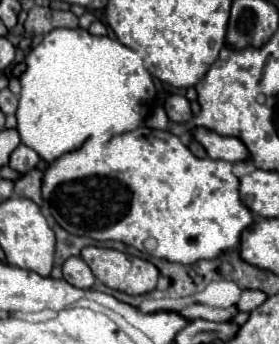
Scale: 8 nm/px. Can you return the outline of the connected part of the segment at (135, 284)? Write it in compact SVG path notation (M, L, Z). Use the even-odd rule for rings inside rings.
M85 247L81 257L107 287L127 295L143 295L157 287L157 267L151 261L101 247Z

